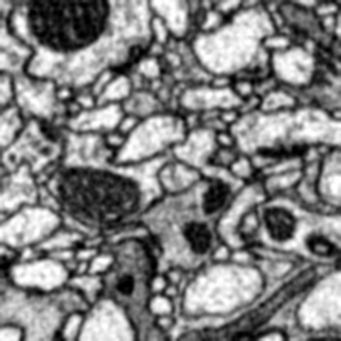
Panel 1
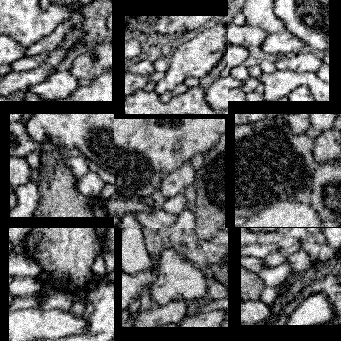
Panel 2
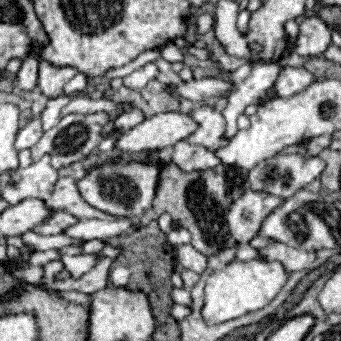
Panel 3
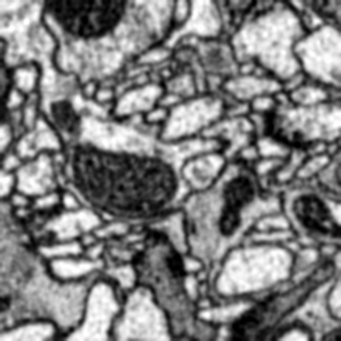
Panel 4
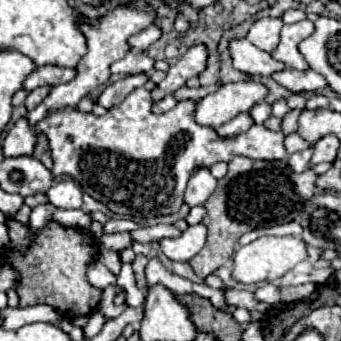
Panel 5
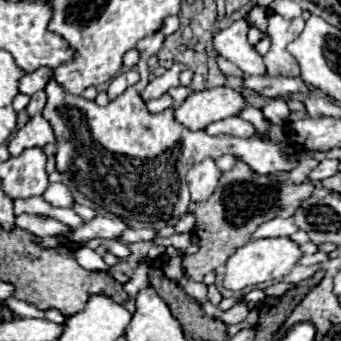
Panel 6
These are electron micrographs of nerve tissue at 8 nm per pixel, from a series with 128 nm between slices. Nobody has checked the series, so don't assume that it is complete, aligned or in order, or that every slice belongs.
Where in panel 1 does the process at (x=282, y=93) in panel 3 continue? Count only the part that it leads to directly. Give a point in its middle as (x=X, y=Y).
(x=279, y=99)

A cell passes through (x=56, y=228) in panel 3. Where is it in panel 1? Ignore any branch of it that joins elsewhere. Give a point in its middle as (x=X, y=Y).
(x=65, y=239)

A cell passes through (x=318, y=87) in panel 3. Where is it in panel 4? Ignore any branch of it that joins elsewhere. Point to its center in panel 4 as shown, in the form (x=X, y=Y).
(x=299, y=126)

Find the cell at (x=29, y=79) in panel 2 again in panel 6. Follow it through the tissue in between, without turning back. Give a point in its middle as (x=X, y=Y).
(x=111, y=8)

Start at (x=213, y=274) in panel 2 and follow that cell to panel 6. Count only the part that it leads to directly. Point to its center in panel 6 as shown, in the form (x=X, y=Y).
(x=196, y=324)

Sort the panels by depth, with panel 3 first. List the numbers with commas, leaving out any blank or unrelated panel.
3, 1, 4, 6, 5, 2

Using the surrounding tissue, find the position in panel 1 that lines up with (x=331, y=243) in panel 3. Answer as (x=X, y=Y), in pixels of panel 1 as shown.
(x=306, y=253)

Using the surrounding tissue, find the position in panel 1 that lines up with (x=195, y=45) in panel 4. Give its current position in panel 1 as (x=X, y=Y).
(x=173, y=56)

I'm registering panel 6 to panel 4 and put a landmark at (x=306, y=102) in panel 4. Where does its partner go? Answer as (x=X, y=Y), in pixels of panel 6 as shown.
(x=310, y=111)

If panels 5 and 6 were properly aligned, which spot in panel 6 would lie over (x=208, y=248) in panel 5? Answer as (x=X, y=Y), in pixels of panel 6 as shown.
(x=208, y=253)

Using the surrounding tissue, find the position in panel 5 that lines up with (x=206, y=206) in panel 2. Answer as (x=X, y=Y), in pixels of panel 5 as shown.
(x=225, y=221)

